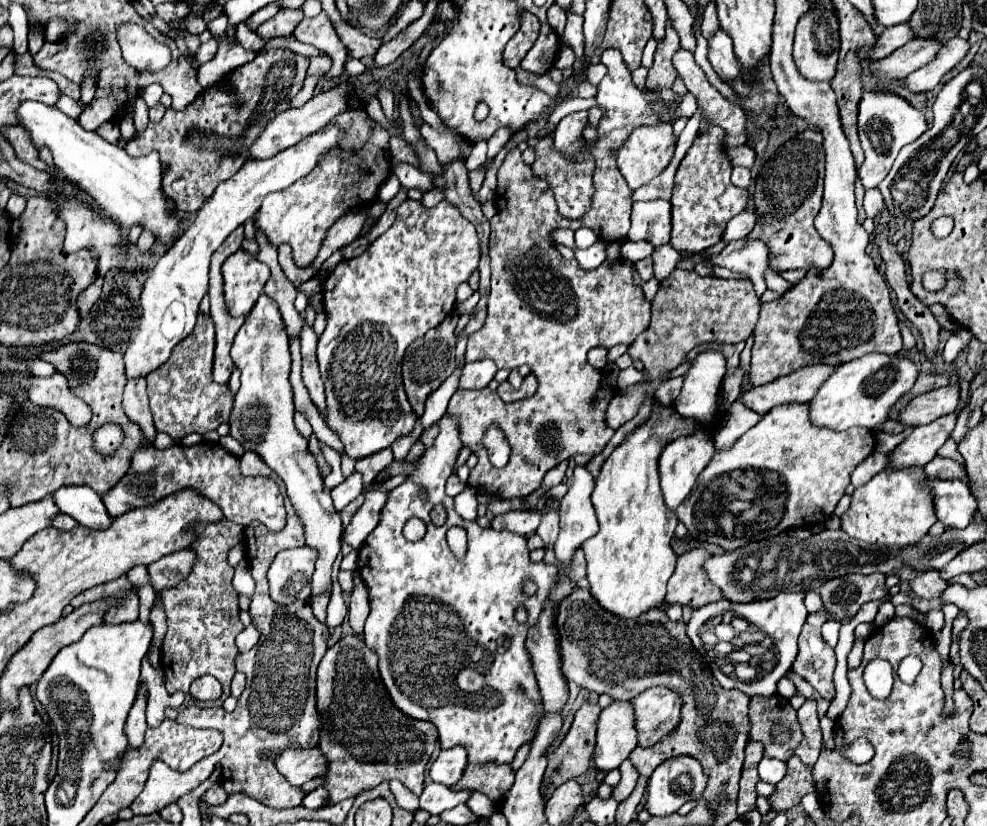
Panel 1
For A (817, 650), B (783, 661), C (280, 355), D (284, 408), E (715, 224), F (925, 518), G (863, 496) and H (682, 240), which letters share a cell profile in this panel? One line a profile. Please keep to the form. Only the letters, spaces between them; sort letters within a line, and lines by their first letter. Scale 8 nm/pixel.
A
B
C D
E H
F G

